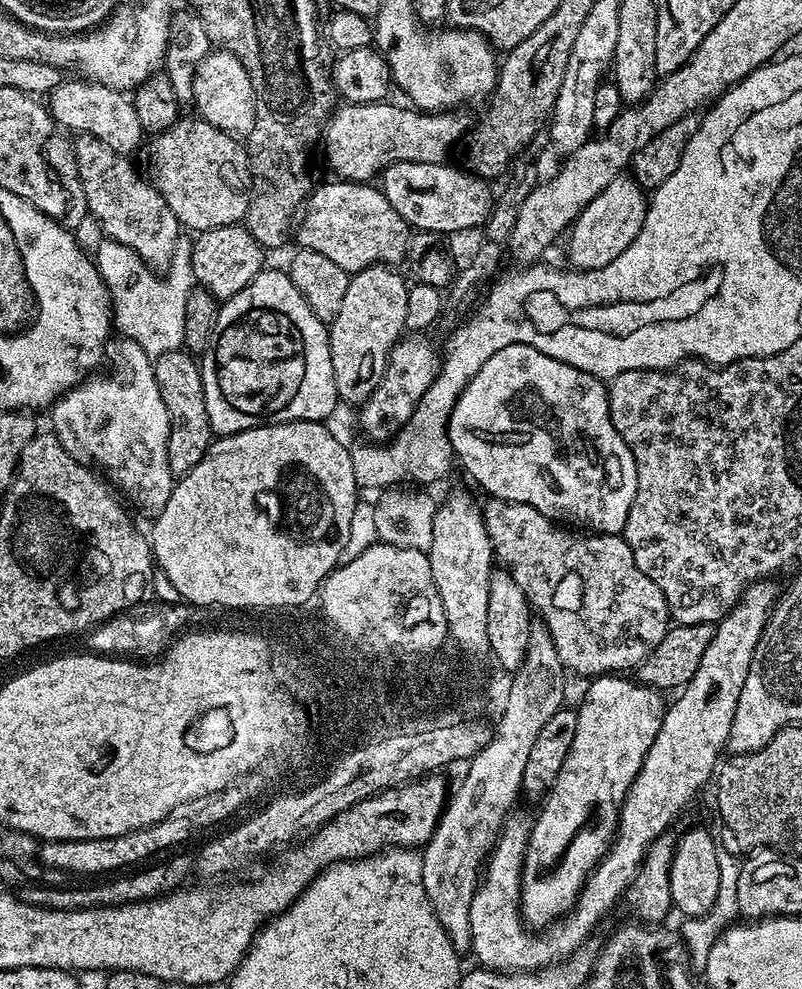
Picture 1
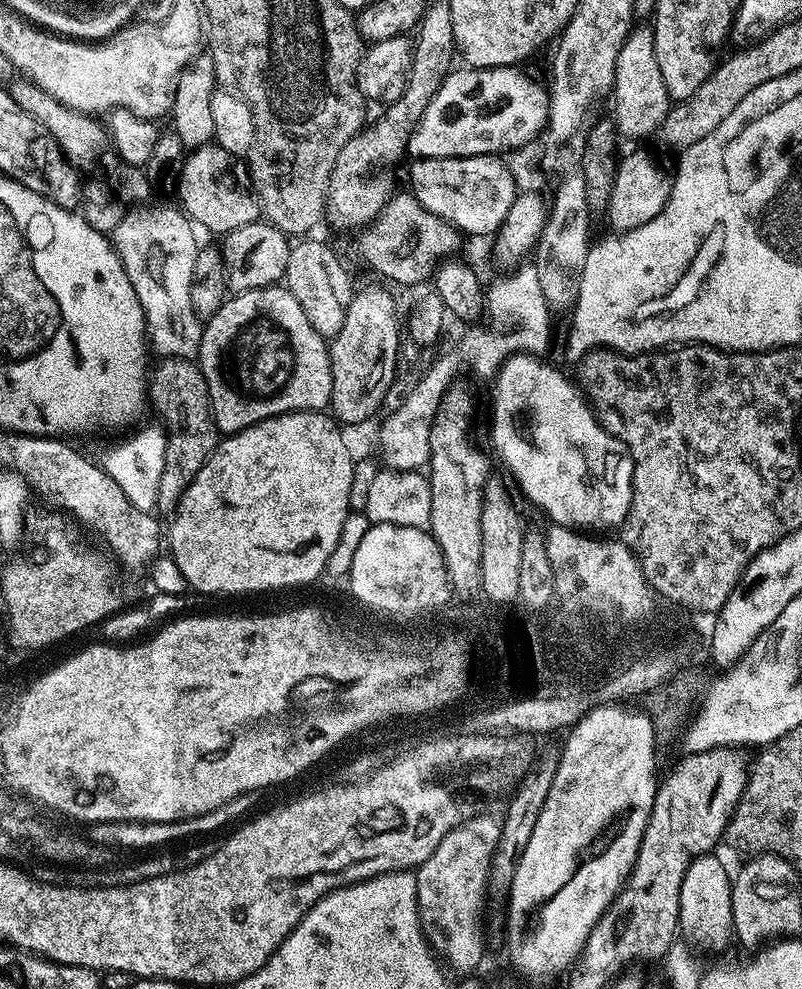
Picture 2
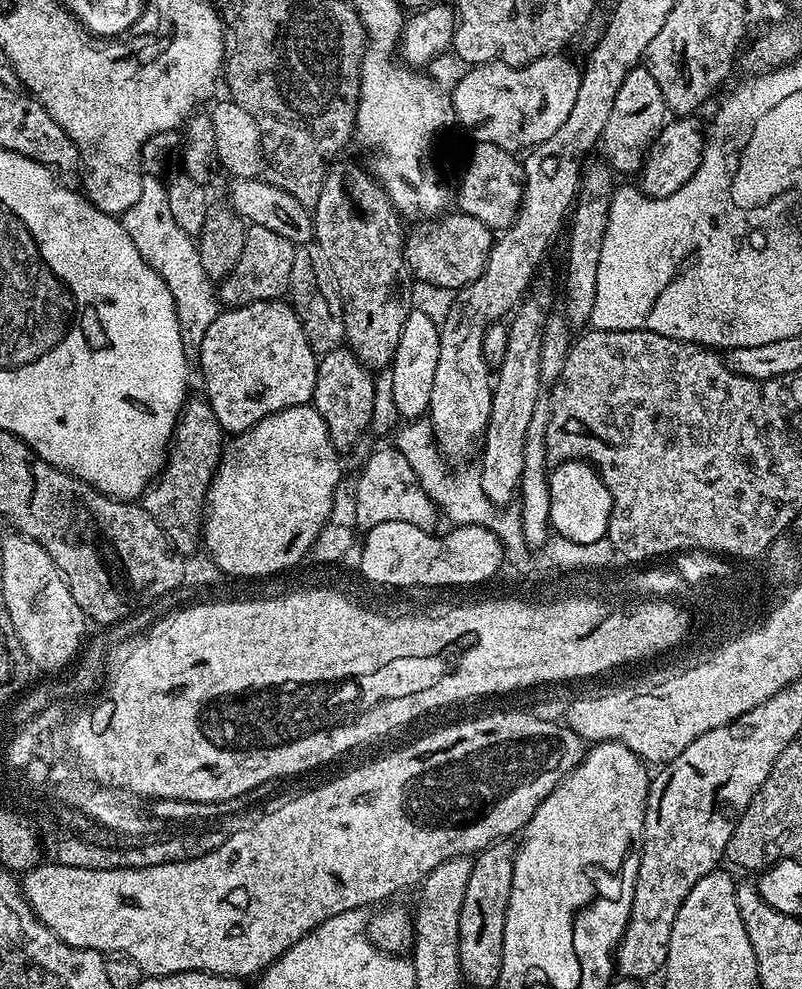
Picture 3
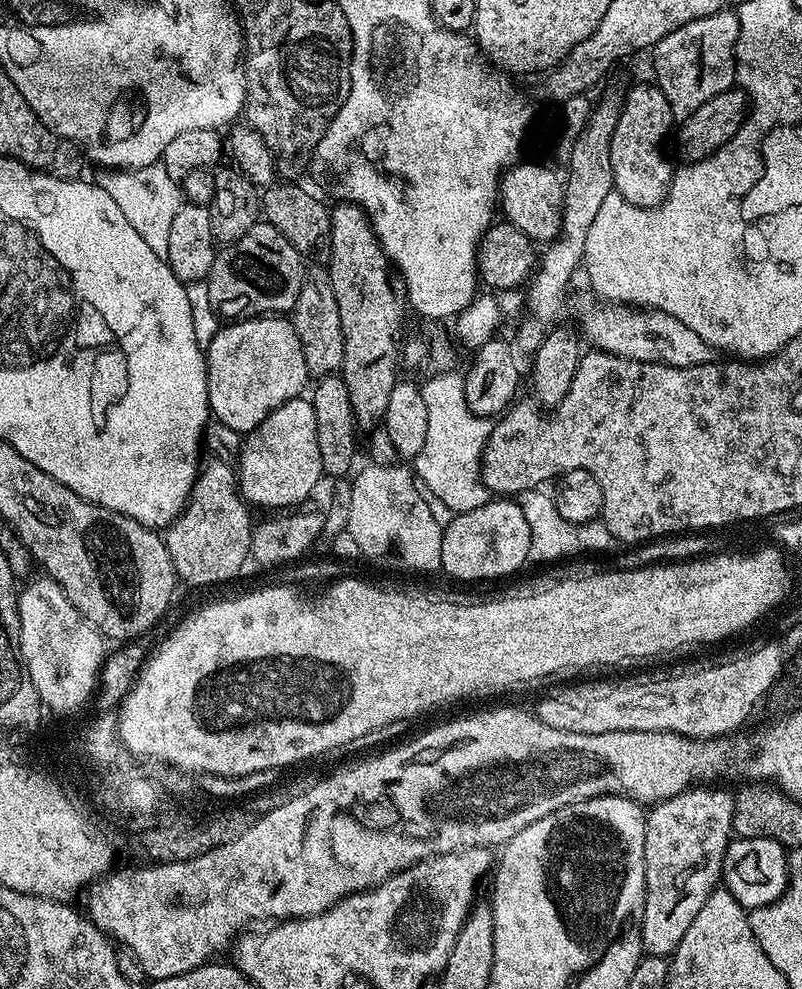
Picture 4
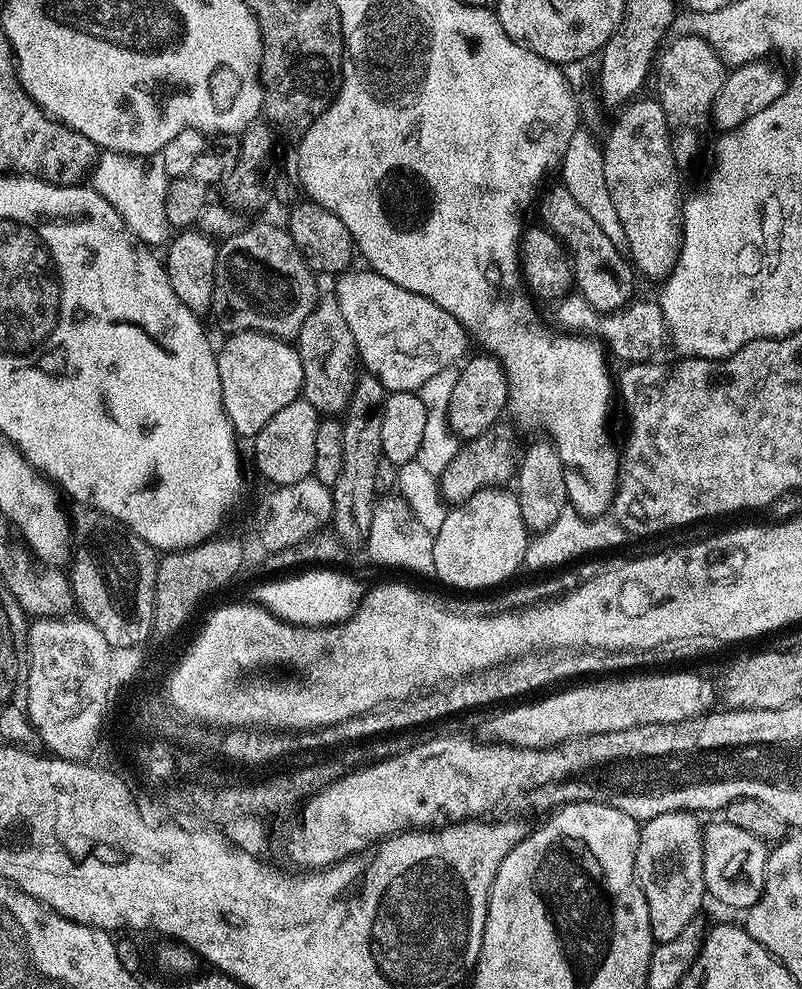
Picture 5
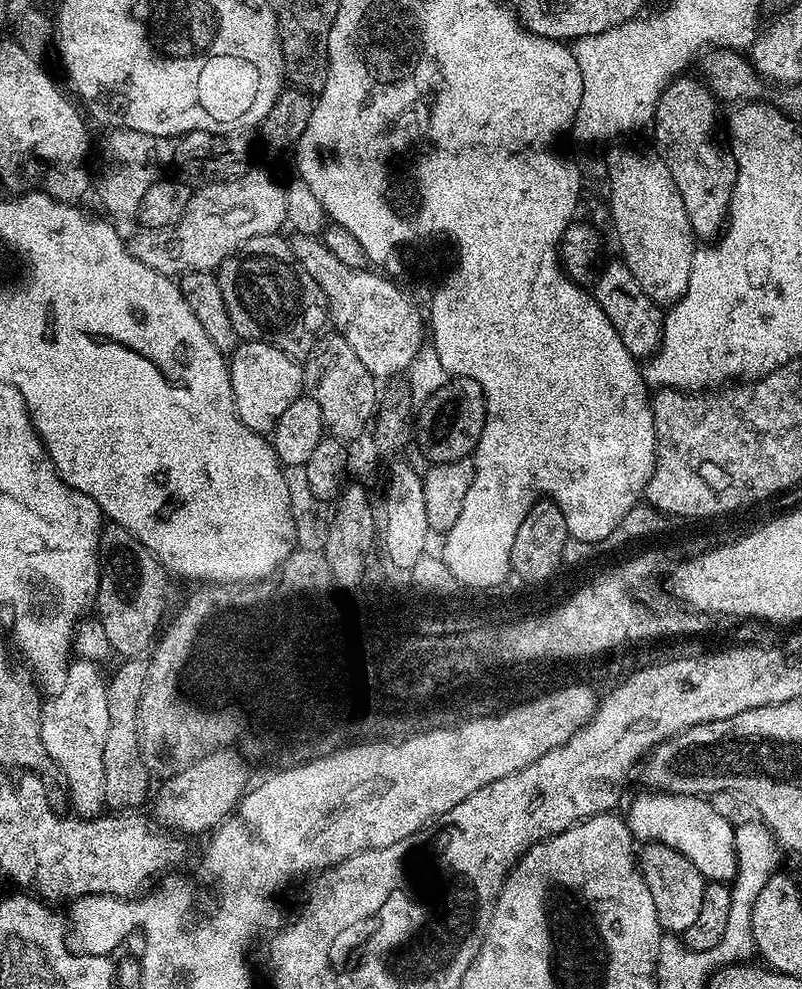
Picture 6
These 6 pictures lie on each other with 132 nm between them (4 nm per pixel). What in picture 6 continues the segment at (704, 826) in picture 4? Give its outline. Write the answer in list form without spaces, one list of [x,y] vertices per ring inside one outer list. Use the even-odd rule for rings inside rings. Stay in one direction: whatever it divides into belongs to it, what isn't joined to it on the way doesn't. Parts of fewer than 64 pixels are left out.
[[[665,844],[643,845],[644,853],[638,856],[640,877],[654,898],[654,910],[658,910],[658,922],[661,929],[668,934],[683,934],[698,919],[698,910],[702,907],[702,890],[705,886],[704,875],[678,850]]]

